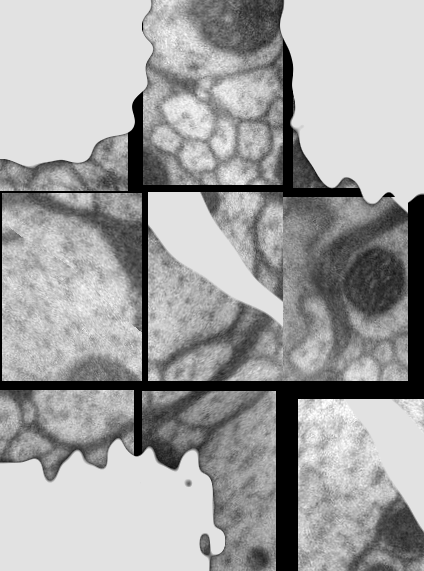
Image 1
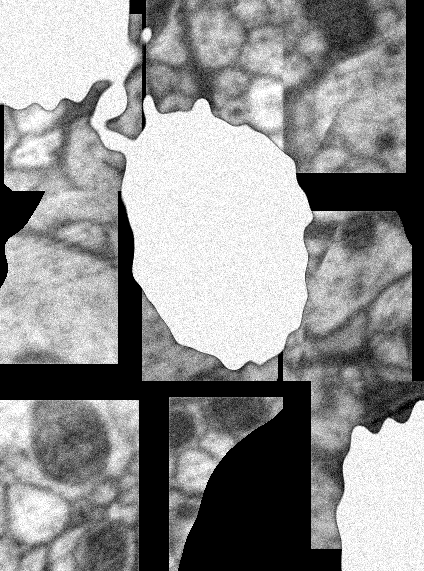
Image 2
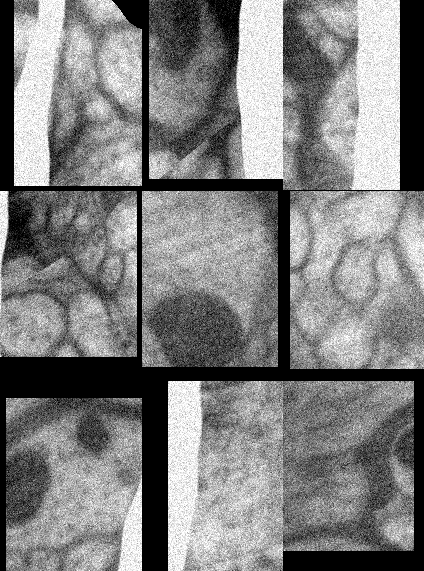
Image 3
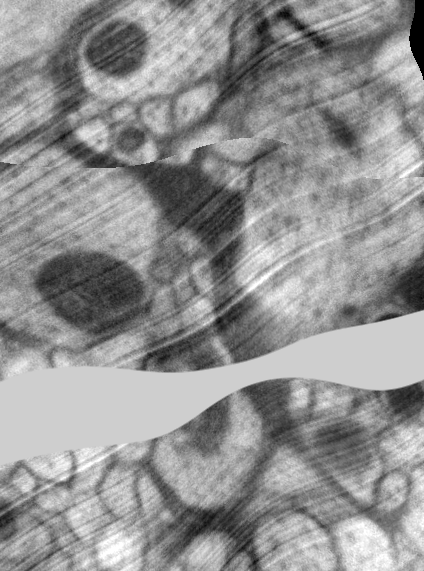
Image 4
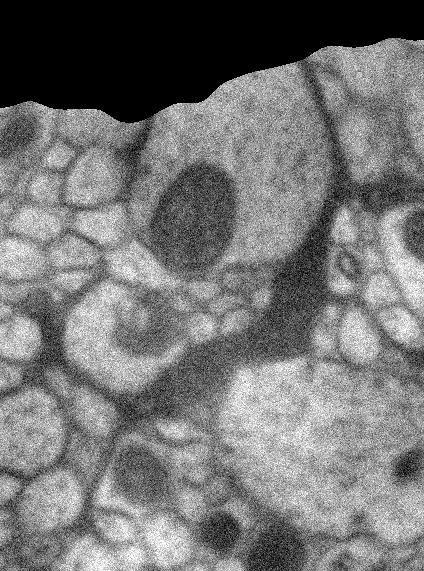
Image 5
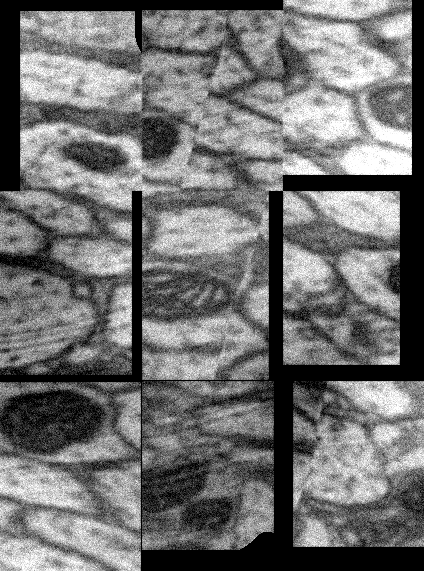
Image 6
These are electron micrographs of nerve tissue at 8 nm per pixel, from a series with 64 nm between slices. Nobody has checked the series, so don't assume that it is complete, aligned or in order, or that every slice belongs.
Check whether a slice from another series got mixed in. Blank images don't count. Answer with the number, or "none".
6

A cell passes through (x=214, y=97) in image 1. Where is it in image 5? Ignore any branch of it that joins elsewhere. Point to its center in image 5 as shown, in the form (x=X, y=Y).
(x=134, y=266)

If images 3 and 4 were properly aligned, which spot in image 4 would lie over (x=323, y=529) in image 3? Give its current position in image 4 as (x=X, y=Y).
(x=26, y=136)

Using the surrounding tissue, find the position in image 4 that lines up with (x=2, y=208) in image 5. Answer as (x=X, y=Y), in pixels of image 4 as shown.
(x=64, y=539)

